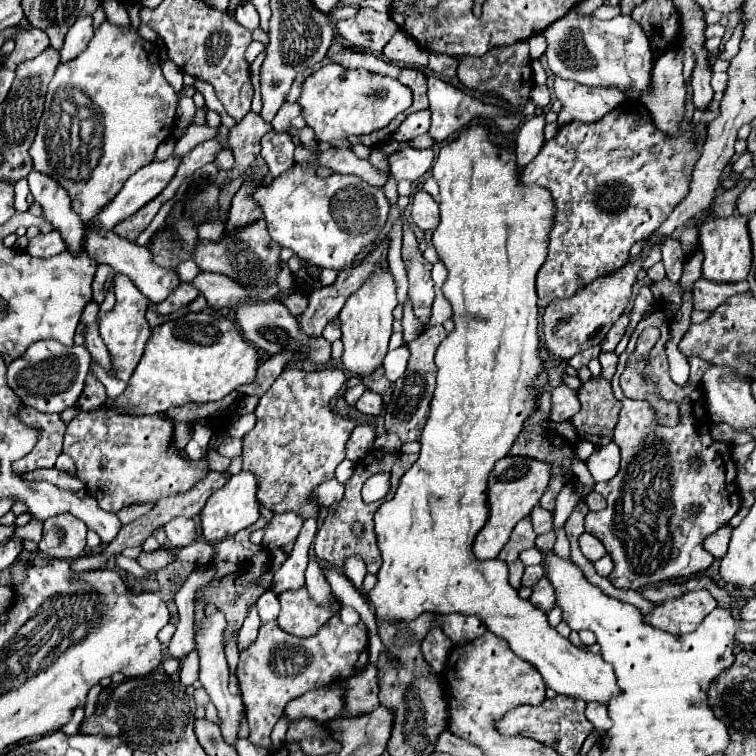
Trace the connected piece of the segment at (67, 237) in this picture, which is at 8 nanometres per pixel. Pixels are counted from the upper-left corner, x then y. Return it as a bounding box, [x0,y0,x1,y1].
[28,171,84,253]

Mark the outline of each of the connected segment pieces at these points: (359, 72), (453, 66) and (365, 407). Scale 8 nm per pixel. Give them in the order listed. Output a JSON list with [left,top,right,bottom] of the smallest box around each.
[[296,63,412,147],[430,53,458,79],[354,391,382,415]]

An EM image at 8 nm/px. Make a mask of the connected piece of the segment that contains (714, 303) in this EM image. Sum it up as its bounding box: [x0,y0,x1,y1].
[694,279,748,311]

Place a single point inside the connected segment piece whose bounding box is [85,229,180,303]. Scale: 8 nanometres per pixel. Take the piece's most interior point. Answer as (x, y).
(127, 258)

